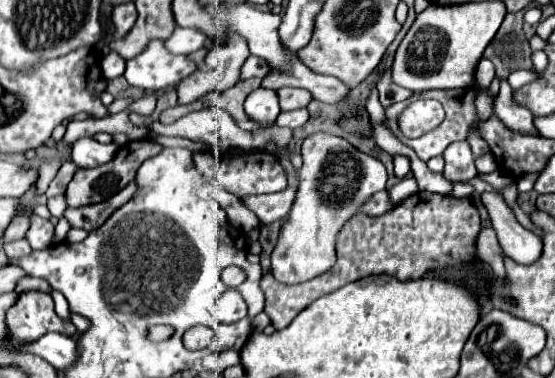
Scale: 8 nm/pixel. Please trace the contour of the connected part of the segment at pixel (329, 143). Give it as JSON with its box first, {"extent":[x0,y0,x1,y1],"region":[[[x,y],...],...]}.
{"extent":[271,132,387,284],"region":[[[317,132],[307,136],[301,146],[301,156],[303,156],[303,166],[299,170],[297,196],[285,224],[281,226],[277,246],[271,254],[271,272],[283,284],[301,284],[327,272],[335,264],[335,258],[337,258],[335,242],[343,224],[347,224],[351,216],[359,214],[359,208],[367,204],[367,200],[377,190],[385,190],[385,182],[387,182],[387,170],[375,156],[369,156],[357,150],[351,142],[333,134]]]}

